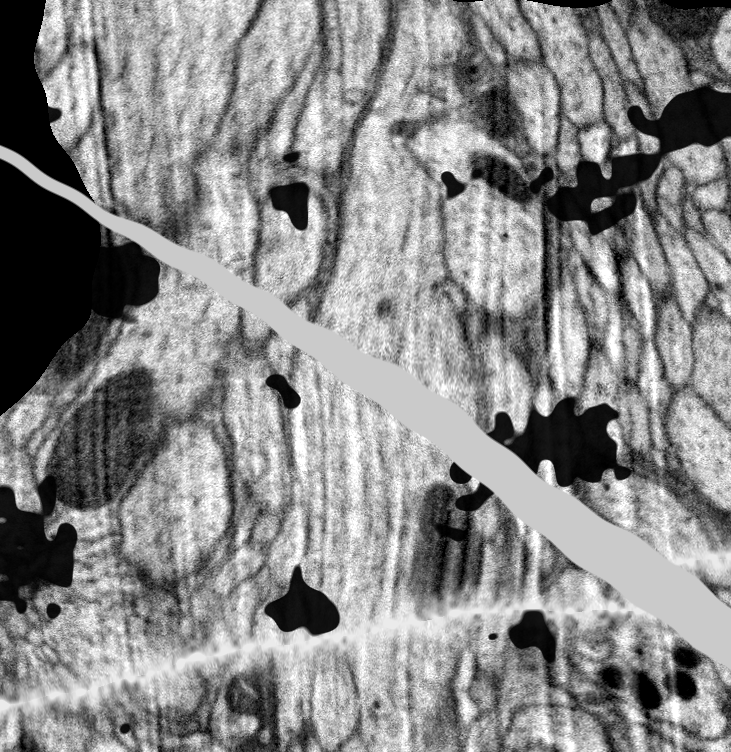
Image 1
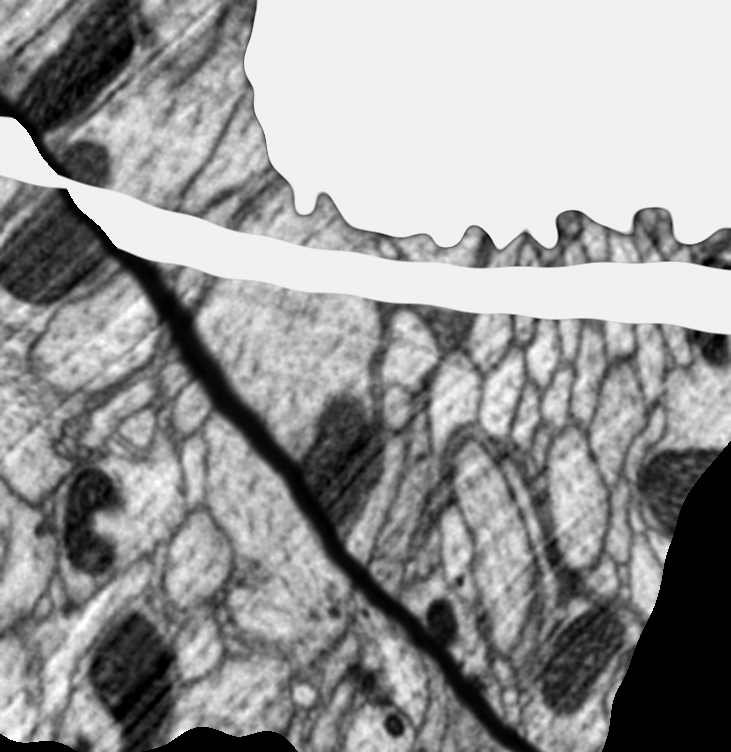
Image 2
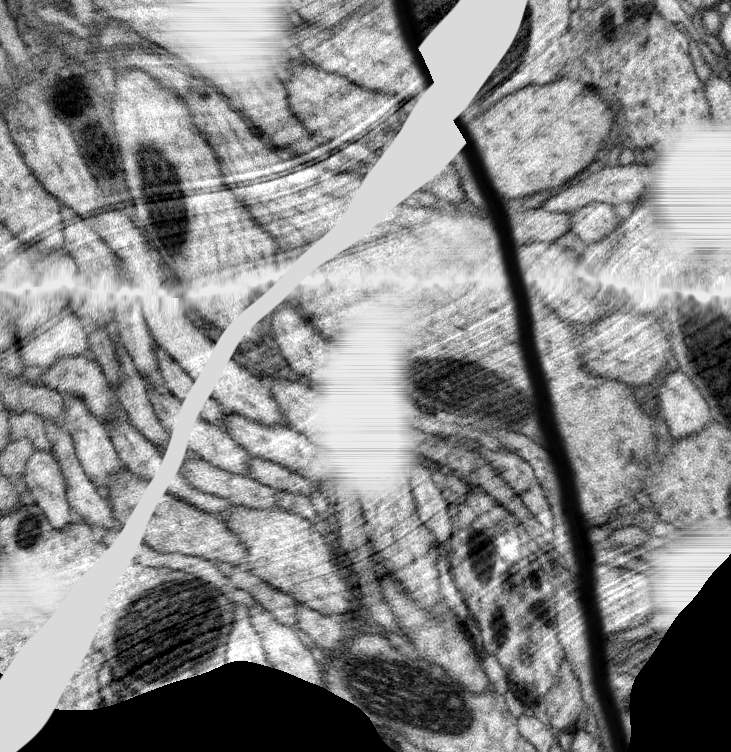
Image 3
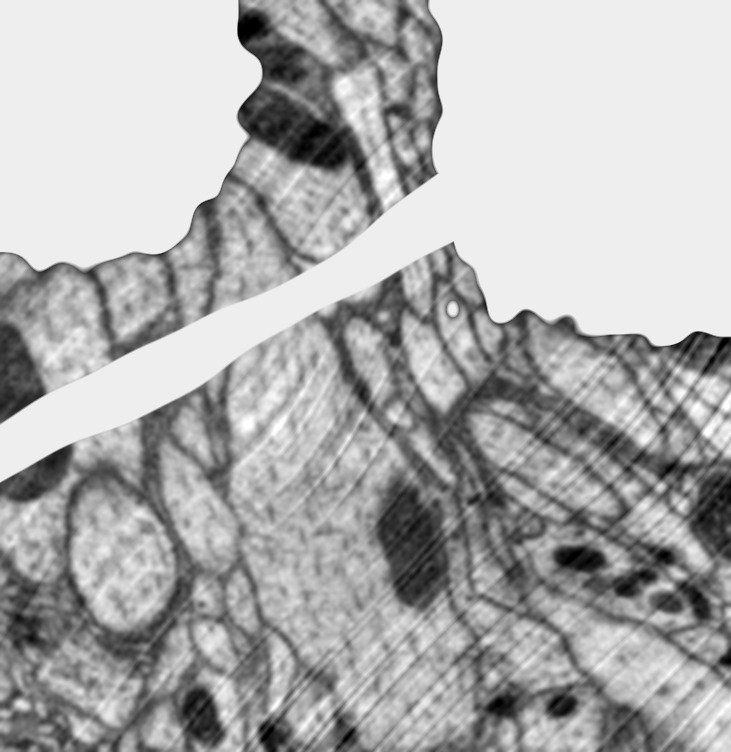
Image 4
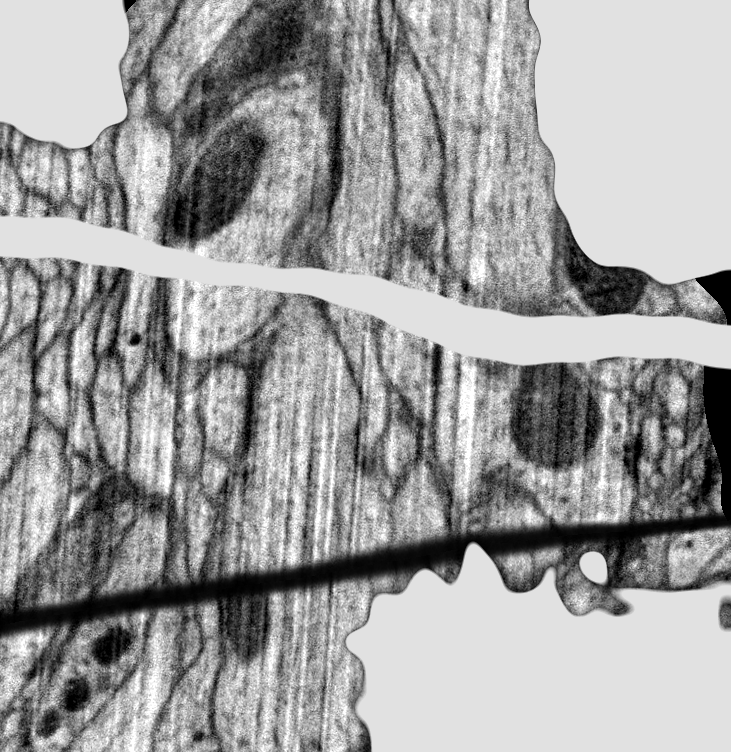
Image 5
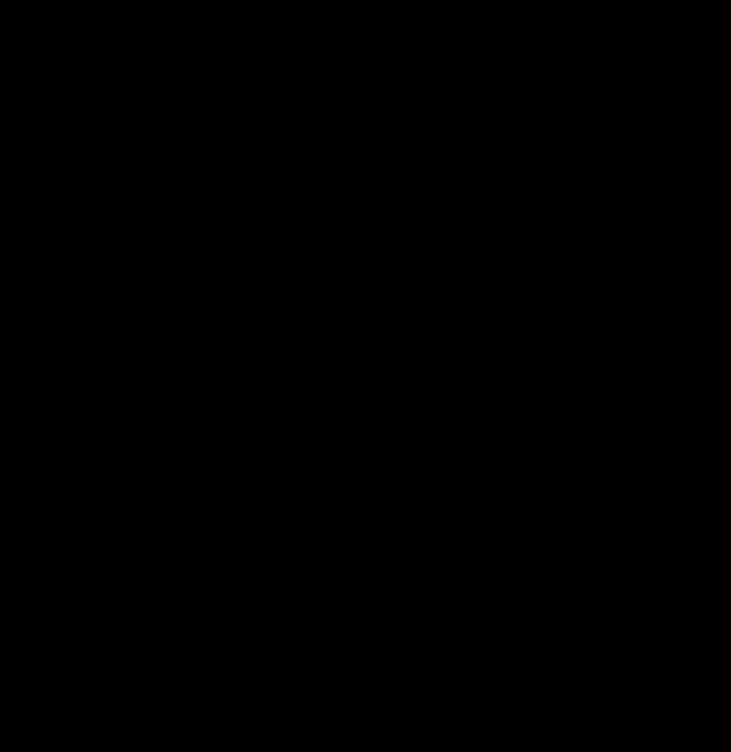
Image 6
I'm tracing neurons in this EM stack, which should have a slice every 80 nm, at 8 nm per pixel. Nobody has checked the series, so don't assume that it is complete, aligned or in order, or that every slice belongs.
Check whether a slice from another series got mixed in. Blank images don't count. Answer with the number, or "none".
none

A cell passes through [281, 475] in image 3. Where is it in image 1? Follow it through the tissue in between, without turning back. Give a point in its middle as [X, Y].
[633, 415]

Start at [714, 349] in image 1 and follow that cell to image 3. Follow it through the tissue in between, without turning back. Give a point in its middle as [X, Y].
[166, 522]

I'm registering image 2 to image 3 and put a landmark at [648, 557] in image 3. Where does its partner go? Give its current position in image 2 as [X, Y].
[328, 728]

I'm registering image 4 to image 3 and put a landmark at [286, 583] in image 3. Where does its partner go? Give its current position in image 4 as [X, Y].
[644, 404]

